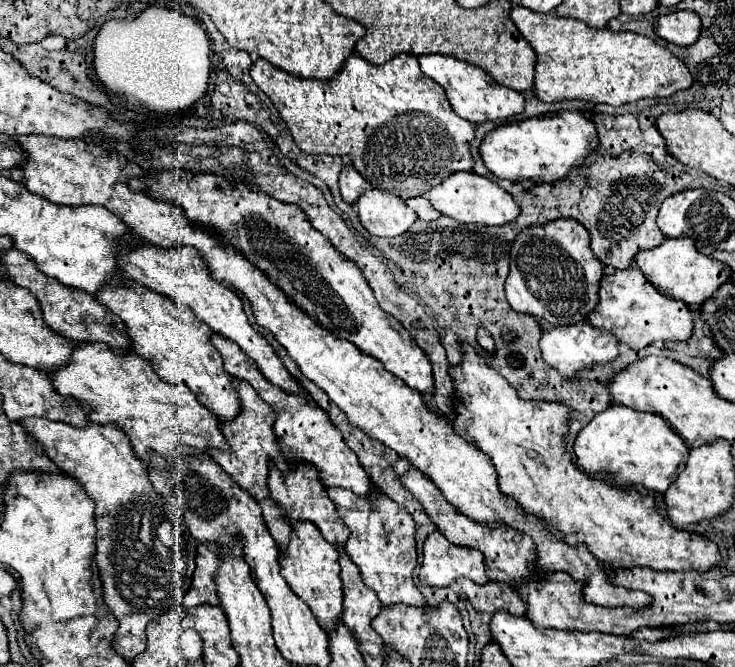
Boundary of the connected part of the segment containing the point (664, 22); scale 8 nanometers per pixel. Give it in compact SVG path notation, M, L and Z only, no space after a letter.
M693 11L667 13L657 19L655 33L667 43L693 45L701 33L701 19Z

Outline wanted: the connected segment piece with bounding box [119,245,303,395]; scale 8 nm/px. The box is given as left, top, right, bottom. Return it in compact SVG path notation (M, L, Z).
M145 245L145 247L131 251L129 255L123 255L119 259L119 267L123 269L125 277L133 279L135 283L141 283L155 293L167 295L169 299L173 299L179 305L189 305L199 321L209 325L215 333L225 335L229 341L237 343L257 363L259 371L265 375L265 379L269 383L277 385L279 389L283 389L291 395L303 393L299 383L289 375L289 371L285 369L285 365L273 351L273 347L265 341L265 337L259 331L255 331L249 325L247 315L243 311L243 303L237 297L237 293L233 293L231 289L227 289L225 285L221 285L219 281L209 277L211 273L209 273L207 265L203 263L203 257L197 253L197 249L191 249L191 247L159 249L155 245Z

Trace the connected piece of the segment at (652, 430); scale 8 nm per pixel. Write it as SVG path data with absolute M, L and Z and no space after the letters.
M611 405L579 431L573 453L577 465L589 475L611 475L617 485L643 485L649 491L665 493L683 469L689 449L663 417Z

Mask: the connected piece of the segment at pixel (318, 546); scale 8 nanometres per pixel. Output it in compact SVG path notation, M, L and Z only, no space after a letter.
M299 521L291 529L291 541L287 547L285 557L281 557L281 575L291 587L291 591L301 597L315 615L321 629L327 633L333 633L339 625L341 615L341 601L343 601L343 589L341 589L341 577L339 577L339 551L329 545L321 533L317 533L315 525L309 521Z

